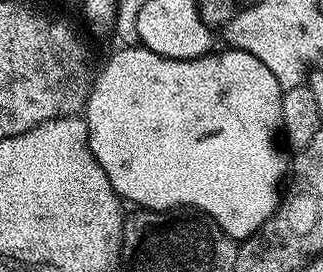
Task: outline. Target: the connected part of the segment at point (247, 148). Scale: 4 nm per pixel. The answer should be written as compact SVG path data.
M124 46L108 60L104 69L99 69L93 79L88 93L86 105L86 119L88 121L88 144L92 147L94 158L102 166L110 186L116 195L128 200L132 206L139 206L144 210L162 212L165 210L180 210L187 206L197 212L204 212L227 236L239 242L254 234L270 218L282 195L282 181L286 176L286 160L280 157L280 148L276 145L278 129L280 128L280 98L282 89L274 74L245 52L235 50L213 51L209 55L194 58L193 60L171 60L159 56L143 46Z

